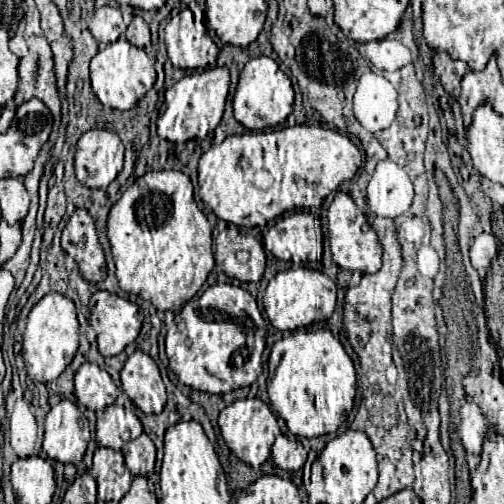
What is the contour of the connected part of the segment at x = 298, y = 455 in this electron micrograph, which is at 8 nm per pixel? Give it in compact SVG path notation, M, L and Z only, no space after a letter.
M281 434L277 436L271 448L271 458L283 470L299 470L307 460L307 450L299 440L291 440L285 434Z

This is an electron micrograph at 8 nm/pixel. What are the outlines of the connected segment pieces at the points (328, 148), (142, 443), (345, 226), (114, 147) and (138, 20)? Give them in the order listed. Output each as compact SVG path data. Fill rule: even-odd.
M293 126L281 130L267 130L267 132L249 132L249 134L235 134L225 138L221 144L213 144L207 152L199 158L199 198L205 202L213 214L225 222L235 226L253 228L265 226L275 216L293 210L293 208L311 208L319 206L331 192L339 188L341 182L351 180L363 158L359 148L343 134L335 130L325 130L321 126ZM247 156L249 168L239 170L237 158Z
M147 434L131 440L123 450L125 466L133 476L151 476L155 466L155 446Z
M337 192L329 210L327 210L327 224L329 224L329 244L333 252L333 262L343 270L359 270L363 274L377 272L381 268L383 248L377 238L375 228L367 222L367 216L355 206L353 198L345 192Z
M93 128L77 142L75 174L87 188L107 188L123 168L125 146L111 130Z
M133 16L131 24L127 26L125 36L133 46L139 46L139 48L149 46L149 26L145 24L145 20L141 16Z

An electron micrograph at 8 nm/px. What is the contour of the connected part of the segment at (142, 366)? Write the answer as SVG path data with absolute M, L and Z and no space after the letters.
M137 348L127 358L121 370L121 386L131 402L145 414L157 414L163 410L167 400L165 384L161 380L157 364L143 350Z

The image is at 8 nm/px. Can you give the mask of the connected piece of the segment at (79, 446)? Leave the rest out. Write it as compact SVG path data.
M61 400L45 418L43 450L49 458L75 464L81 462L89 442L87 416L71 400Z

